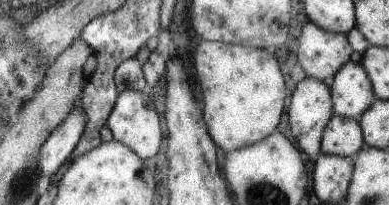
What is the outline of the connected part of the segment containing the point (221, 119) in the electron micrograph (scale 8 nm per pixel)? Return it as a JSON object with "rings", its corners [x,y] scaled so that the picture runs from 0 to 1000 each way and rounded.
{"rings":[[[517,200],[496,268],[496,327],[522,454],[542,678],[578,746],[674,693],[717,610],[738,444],[717,298],[689,239]]]}

